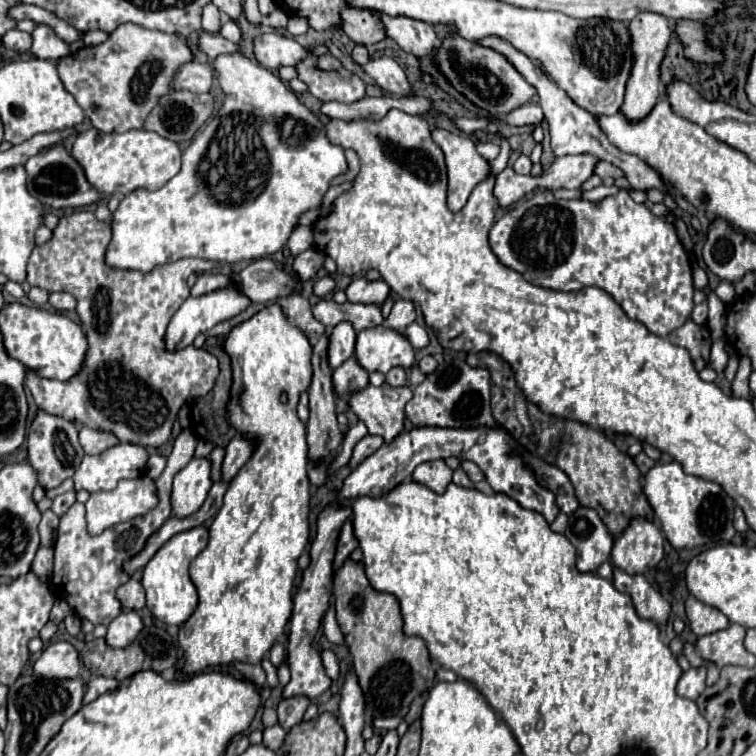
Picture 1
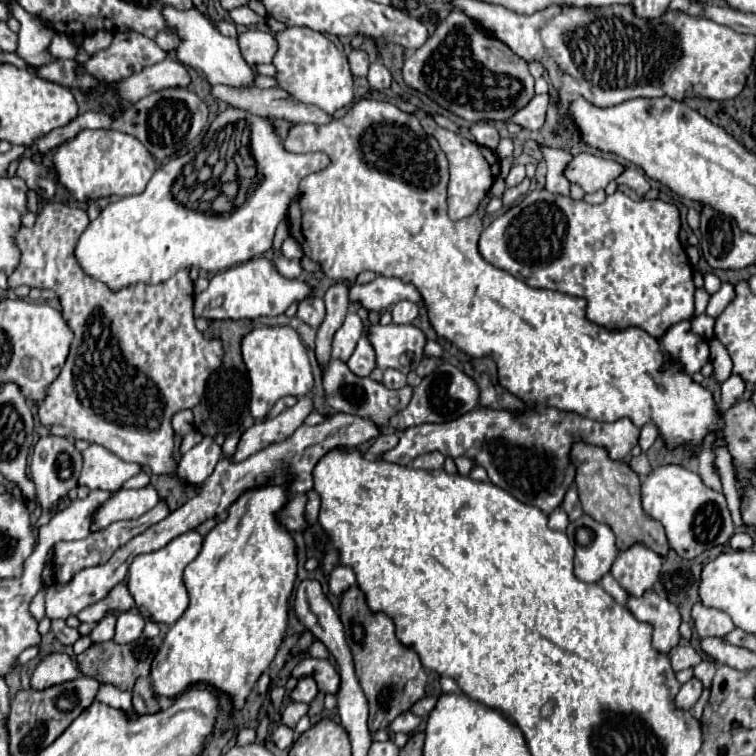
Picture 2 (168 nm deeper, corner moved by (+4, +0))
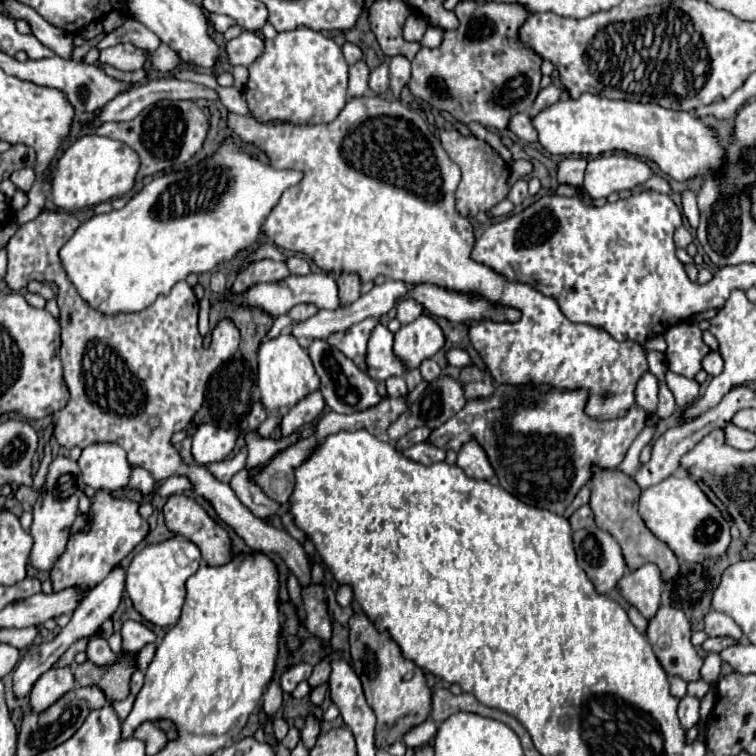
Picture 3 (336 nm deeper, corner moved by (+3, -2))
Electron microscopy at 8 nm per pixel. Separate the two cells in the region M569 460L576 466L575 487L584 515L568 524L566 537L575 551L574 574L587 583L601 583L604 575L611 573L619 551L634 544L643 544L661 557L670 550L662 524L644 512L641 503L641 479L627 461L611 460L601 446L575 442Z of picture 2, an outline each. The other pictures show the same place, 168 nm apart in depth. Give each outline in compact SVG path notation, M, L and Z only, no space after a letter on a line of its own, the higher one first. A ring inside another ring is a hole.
M575 442L571 446L569 460L576 466L575 487L584 515L612 529L619 551L628 550L634 544L643 544L661 557L668 554L670 545L664 528L644 512L641 503L642 481L627 461L611 460L604 448L584 442Z
M583 515L569 523L565 533L575 551L574 574L582 582L601 583L619 553L612 529Z

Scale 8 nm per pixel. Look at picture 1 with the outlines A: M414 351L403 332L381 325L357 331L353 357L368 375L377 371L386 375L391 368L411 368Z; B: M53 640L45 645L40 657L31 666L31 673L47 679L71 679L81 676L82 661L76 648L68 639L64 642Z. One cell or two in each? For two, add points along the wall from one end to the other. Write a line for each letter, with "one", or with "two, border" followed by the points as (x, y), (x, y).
A: one
B: one

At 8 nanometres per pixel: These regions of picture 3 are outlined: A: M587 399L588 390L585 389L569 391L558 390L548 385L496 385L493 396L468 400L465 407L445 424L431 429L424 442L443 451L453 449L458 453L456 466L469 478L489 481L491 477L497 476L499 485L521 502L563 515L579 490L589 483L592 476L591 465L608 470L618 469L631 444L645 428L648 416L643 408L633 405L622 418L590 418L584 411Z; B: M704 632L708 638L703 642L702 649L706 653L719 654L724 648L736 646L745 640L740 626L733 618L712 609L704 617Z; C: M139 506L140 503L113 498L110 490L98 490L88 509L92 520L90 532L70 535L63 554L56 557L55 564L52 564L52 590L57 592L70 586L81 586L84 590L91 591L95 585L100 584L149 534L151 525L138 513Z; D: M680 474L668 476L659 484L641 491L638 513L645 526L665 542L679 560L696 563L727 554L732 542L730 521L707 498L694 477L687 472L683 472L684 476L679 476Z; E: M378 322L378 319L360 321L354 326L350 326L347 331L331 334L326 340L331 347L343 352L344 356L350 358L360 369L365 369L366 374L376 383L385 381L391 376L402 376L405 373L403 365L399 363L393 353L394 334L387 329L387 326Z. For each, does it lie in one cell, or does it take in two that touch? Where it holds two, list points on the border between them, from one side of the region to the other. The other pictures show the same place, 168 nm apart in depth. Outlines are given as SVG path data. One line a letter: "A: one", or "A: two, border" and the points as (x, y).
A: two, border (458, 453), (458, 450), (467, 441), (473, 439), (486, 454), (494, 475)
B: two, border (708, 637), (729, 636), (740, 640)
C: one
D: one
E: two, border (377, 322), (367, 337), (363, 357), (363, 366), (365, 368)

